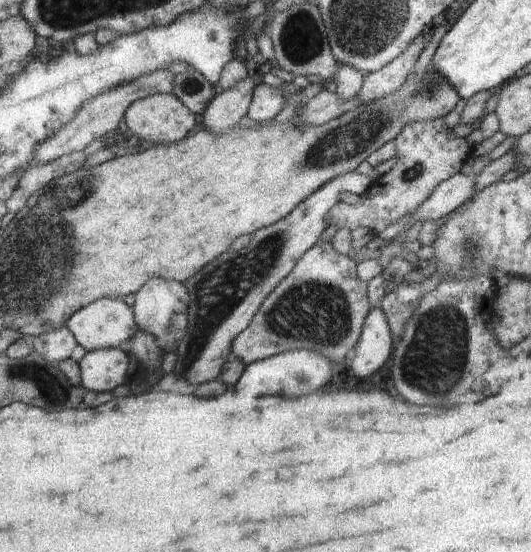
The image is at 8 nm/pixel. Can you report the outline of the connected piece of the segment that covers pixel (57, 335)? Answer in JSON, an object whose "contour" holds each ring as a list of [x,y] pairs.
{"contour":[[[67,326],[35,336],[34,348],[51,362],[65,362],[73,356],[80,342]]]}

